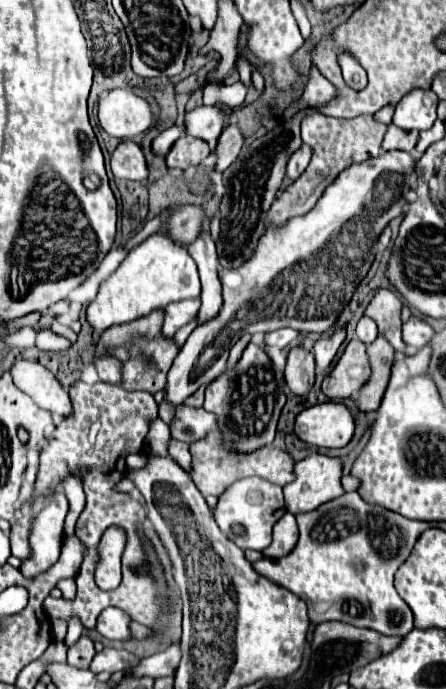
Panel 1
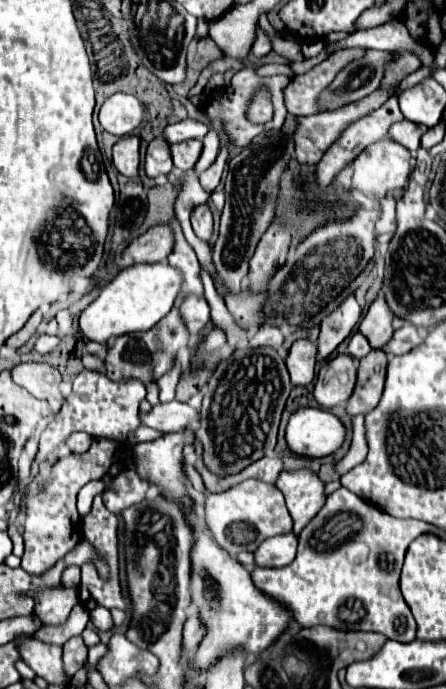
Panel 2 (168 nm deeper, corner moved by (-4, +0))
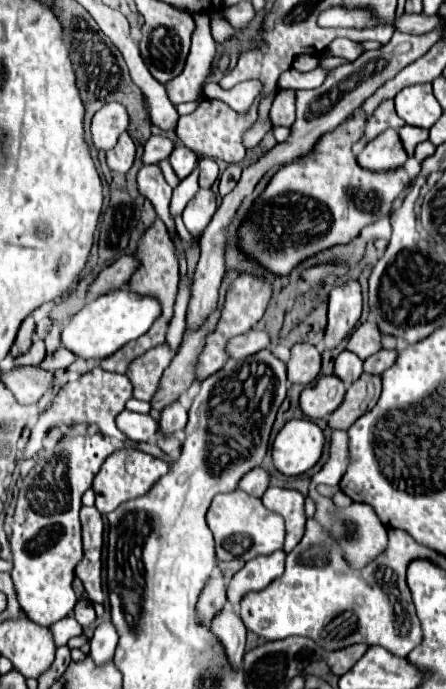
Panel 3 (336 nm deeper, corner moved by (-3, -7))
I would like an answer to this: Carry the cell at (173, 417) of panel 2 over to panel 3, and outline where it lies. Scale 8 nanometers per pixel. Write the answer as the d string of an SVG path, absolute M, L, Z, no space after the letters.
M124 410L118 414L118 428L134 442L148 442L156 444L156 430L158 422L150 414L138 414Z

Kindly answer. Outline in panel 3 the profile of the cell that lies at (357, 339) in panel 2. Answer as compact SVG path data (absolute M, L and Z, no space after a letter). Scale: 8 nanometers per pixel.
M344 350L344 352L336 358L334 374L338 374L338 378L342 378L346 386L350 386L350 384L352 384L354 380L358 380L360 374L364 372L362 366L364 366L364 362L362 362L356 354Z

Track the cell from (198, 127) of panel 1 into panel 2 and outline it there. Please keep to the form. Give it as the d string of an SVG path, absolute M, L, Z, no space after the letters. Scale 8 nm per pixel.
M185 119L173 125L167 125L163 131L163 139L173 145L173 143L181 143L181 141L189 141L189 139L203 139L207 135L207 125L203 121L195 121L195 119Z

